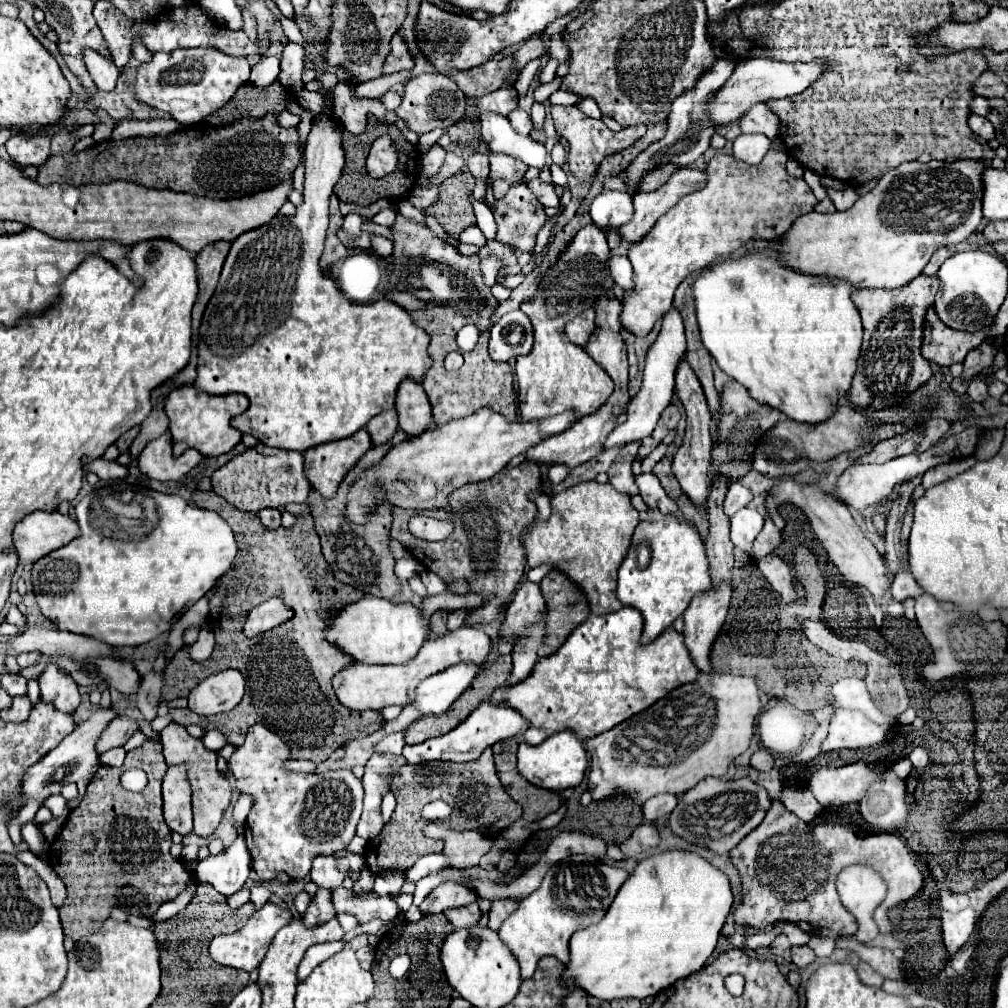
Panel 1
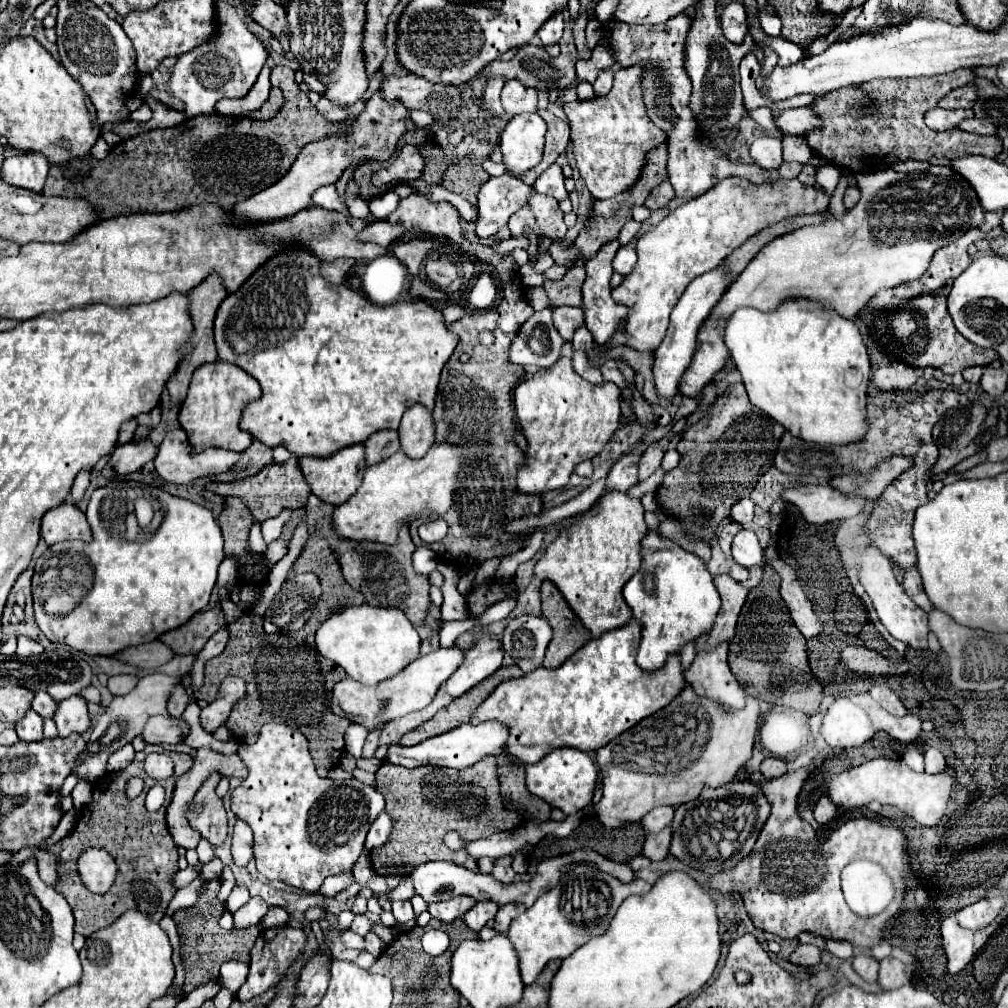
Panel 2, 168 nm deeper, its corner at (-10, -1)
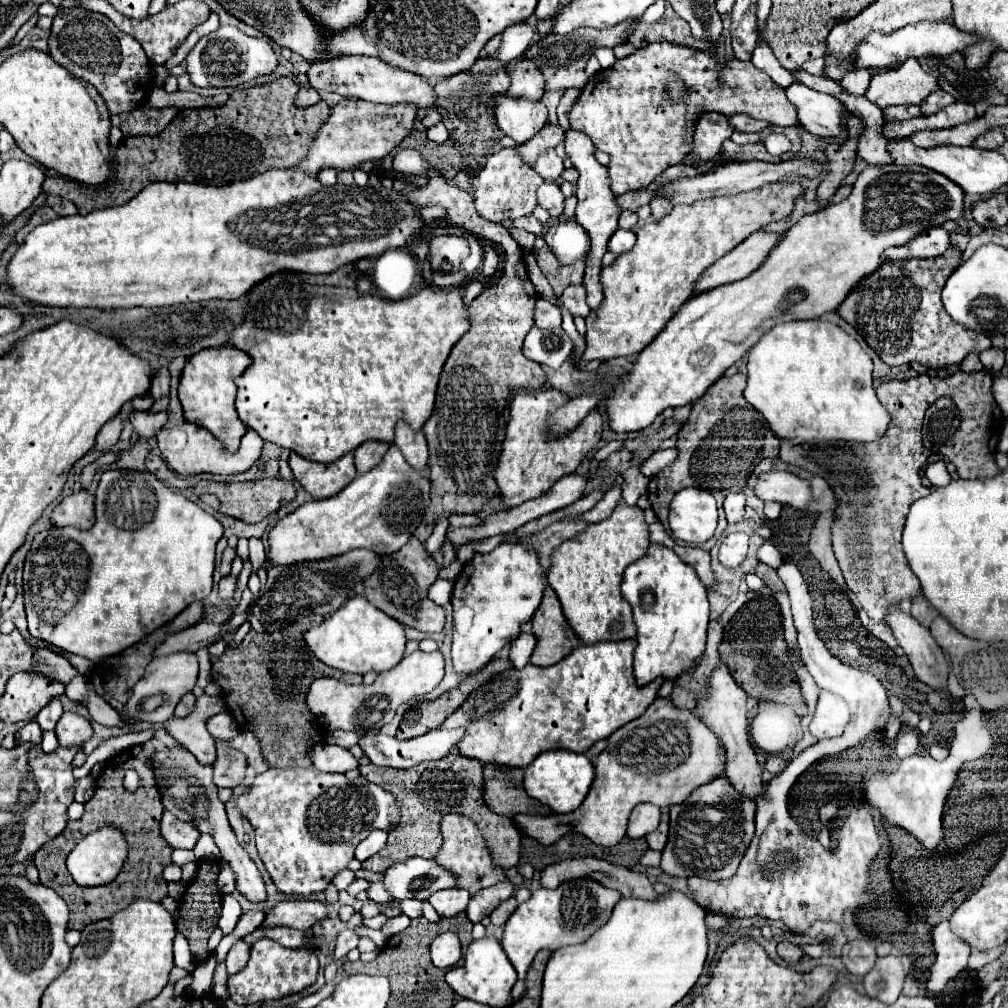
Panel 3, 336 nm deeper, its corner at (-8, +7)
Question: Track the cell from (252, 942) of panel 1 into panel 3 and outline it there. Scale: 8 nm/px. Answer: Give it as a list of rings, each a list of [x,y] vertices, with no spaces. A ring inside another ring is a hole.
[[[305,931],[305,947],[297,947],[297,949],[289,949],[289,947],[281,947],[281,943],[273,941],[273,939],[259,939],[251,945],[251,959],[247,963],[245,969],[241,969],[237,975],[229,977],[229,993],[231,999],[237,1005],[251,1005],[251,1003],[259,1003],[265,999],[281,999],[289,993],[299,993],[303,991],[307,985],[315,983],[317,977],[317,957],[313,947],[309,947],[313,937],[313,931]]]

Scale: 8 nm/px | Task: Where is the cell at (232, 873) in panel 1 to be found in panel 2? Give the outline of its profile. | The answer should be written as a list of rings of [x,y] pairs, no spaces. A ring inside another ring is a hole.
[[[235,887],[227,899],[227,911],[235,913],[239,907],[243,907],[249,901],[249,891],[245,887]]]

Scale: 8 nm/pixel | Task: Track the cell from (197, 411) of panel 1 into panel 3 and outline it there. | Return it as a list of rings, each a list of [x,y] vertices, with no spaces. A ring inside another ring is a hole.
[[[225,345],[203,349],[187,361],[179,383],[179,401],[183,405],[185,421],[205,427],[217,441],[223,443],[225,451],[229,453],[237,451],[239,441],[247,431],[247,427],[241,423],[235,411],[235,393],[237,393],[235,379],[241,377],[249,365],[251,357],[235,347]]]

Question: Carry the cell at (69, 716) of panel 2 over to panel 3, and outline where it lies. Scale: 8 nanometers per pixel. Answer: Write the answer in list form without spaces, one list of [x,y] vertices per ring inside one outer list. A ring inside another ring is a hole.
[[[65,711],[61,715],[61,719],[57,721],[55,733],[57,733],[59,745],[71,747],[71,745],[85,743],[93,735],[93,729],[91,729],[89,719],[85,719],[83,715],[73,713],[73,711]]]

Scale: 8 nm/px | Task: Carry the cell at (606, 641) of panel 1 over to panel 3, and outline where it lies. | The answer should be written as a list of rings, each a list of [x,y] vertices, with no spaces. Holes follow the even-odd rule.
[[[635,639],[599,641],[573,649],[565,659],[551,667],[537,667],[529,663],[523,669],[507,669],[489,679],[483,687],[475,689],[461,705],[461,709],[457,709],[449,719],[445,719],[441,727],[467,727],[467,735],[457,745],[457,751],[461,755],[479,759],[481,763],[527,767],[539,753],[551,749],[569,749],[575,753],[585,753],[599,739],[607,739],[625,723],[641,717],[641,713],[655,701],[663,685],[663,677],[643,687],[635,683],[631,667],[635,643]]]

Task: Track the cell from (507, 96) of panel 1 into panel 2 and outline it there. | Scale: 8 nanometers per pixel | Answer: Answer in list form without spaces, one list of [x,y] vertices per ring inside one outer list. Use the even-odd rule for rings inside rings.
[[[511,79],[505,83],[501,91],[501,103],[509,115],[537,111],[537,91],[531,87],[525,87],[517,79]]]

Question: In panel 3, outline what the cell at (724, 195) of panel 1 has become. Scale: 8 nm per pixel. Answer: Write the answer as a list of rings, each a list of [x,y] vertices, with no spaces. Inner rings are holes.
[[[769,183],[755,191],[737,193],[737,195],[721,195],[709,197],[691,205],[675,205],[669,215],[659,221],[647,223],[637,231],[635,247],[625,253],[621,259],[615,259],[613,265],[601,271],[603,283],[603,305],[597,311],[591,311],[587,321],[587,349],[581,357],[581,367],[585,367],[591,359],[607,361],[613,357],[633,355],[643,351],[667,325],[667,321],[679,311],[679,307],[691,295],[691,289],[697,277],[717,259],[721,259],[729,249],[735,249],[741,241],[745,241],[751,233],[759,231],[763,225],[771,221],[787,219],[793,211],[795,201],[805,195],[805,187],[801,183]]]

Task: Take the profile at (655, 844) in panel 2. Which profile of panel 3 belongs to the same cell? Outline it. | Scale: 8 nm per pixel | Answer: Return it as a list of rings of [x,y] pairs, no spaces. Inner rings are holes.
[[[663,813],[659,827],[655,831],[651,831],[649,835],[645,835],[645,839],[649,843],[649,849],[663,851],[663,847],[667,843],[667,829],[669,829],[669,813]]]

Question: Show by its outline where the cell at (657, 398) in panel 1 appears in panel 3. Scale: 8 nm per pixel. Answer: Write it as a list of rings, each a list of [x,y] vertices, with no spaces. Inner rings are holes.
[[[763,231],[749,235],[733,251],[729,251],[725,257],[721,257],[709,269],[703,271],[703,275],[695,283],[691,297],[707,289],[715,289],[719,285],[745,279],[747,275],[751,275],[751,271],[755,271],[765,261],[769,251],[773,249],[773,243],[777,243],[779,239],[781,235],[763,233]]]

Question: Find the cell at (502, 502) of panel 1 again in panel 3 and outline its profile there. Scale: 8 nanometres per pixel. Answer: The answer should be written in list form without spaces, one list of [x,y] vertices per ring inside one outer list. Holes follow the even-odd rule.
[[[401,149],[395,157],[417,157],[417,163],[423,163],[421,173],[429,177],[429,187],[403,193],[403,197],[413,207],[443,207],[451,225],[463,227],[475,237],[493,241],[505,253],[501,285],[489,287],[487,291],[479,293],[479,297],[467,307],[471,329],[451,349],[451,355],[445,361],[439,379],[435,409],[423,425],[423,433],[429,443],[429,477],[433,483],[431,505],[423,515],[423,525],[427,525],[429,531],[429,523],[435,523],[439,517],[479,513],[487,501],[501,495],[493,475],[497,469],[497,459],[501,455],[501,443],[505,439],[503,409],[513,391],[513,385],[509,383],[509,373],[511,359],[515,361],[515,353],[511,357],[511,349],[521,351],[523,339],[533,327],[533,303],[537,301],[537,293],[525,269],[523,249],[501,223],[487,223],[477,217],[473,197],[467,191],[449,185],[437,169],[427,167],[427,161],[419,151]]]

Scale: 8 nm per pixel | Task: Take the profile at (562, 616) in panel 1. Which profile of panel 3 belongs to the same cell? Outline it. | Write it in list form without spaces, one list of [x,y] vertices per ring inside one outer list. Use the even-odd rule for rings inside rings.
[[[551,587],[543,591],[541,605],[533,615],[533,633],[537,637],[537,647],[531,655],[531,663],[539,667],[559,663],[583,643],[567,623],[561,603]]]

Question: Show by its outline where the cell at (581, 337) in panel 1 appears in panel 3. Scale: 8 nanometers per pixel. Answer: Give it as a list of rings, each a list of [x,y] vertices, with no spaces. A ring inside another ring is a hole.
[[[537,299],[535,307],[535,325],[539,329],[557,329],[561,327],[561,311],[547,299]]]

